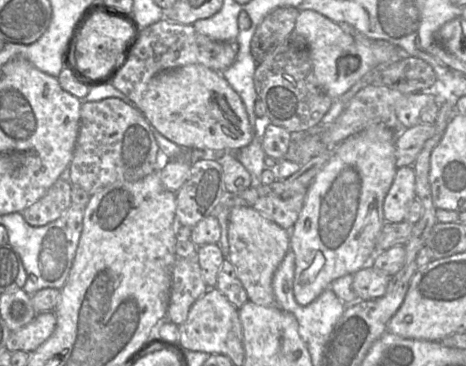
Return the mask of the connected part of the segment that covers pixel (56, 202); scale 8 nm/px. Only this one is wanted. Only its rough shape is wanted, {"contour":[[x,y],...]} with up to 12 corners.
{"contour":[[60,177],[22,212],[31,226],[58,219],[71,205],[72,184]]}

